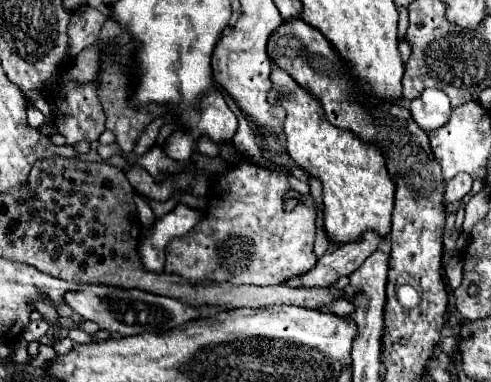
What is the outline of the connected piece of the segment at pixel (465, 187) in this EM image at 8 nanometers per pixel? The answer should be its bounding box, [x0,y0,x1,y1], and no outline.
[444,172,472,202]

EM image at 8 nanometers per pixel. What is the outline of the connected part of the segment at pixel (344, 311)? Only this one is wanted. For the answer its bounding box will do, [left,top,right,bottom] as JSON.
[318,296,352,316]

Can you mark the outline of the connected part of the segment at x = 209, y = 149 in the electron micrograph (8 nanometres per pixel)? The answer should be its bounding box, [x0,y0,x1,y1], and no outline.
[198,136,219,158]

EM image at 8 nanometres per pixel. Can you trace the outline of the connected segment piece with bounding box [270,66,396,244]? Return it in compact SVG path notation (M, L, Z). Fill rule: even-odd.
M274 66L272 74L272 104L286 108L286 150L290 158L304 168L310 176L322 182L324 190L324 228L332 242L348 242L358 238L364 230L380 230L384 236L390 230L390 214L394 206L394 190L388 172L384 170L384 158L374 148L364 144L352 130L338 128L330 124L323 116L323 109L312 98L312 94L304 92L292 76L278 66ZM348 148L348 154L340 154L340 150Z

